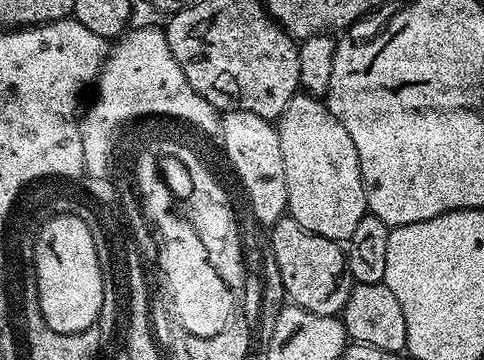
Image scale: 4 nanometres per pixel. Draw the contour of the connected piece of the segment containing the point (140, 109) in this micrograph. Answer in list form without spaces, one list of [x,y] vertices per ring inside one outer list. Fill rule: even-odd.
[[[152,26],[129,29],[111,47],[100,75],[104,77],[104,102],[112,98],[112,106],[116,106],[116,114],[120,114],[120,118],[132,122],[150,114],[180,119],[206,135],[220,133],[221,111],[211,106],[190,84],[190,80],[186,80],[186,72],[182,72],[178,60],[174,60],[174,52],[170,52],[168,36],[163,29],[155,30]]]

